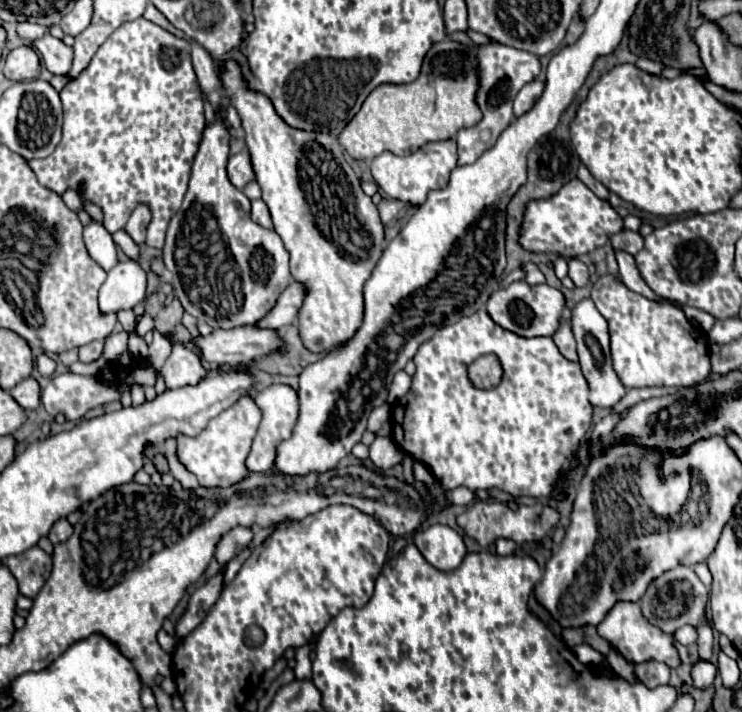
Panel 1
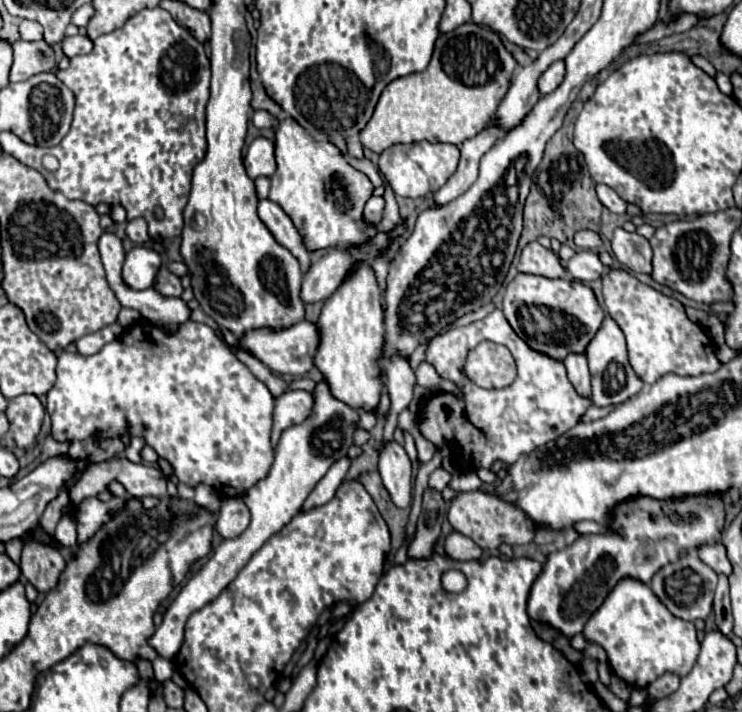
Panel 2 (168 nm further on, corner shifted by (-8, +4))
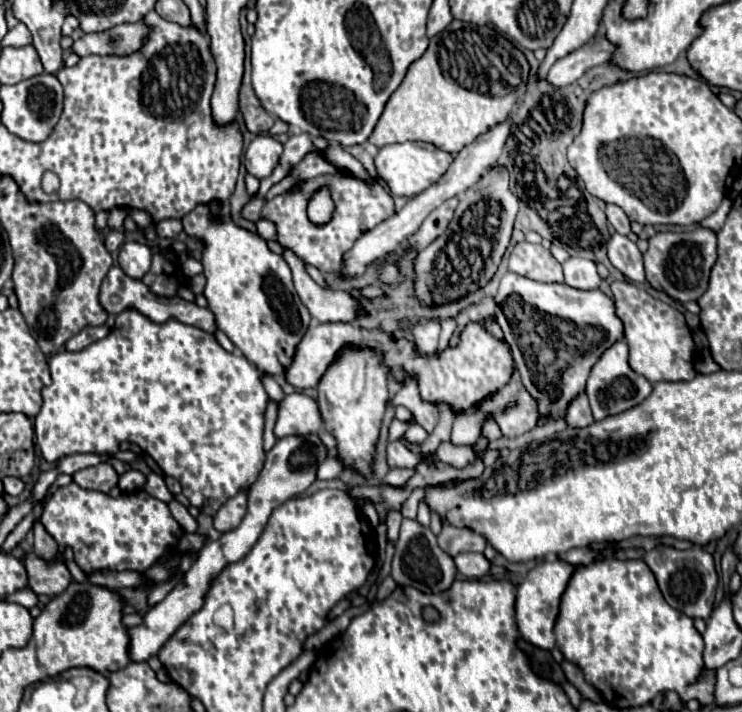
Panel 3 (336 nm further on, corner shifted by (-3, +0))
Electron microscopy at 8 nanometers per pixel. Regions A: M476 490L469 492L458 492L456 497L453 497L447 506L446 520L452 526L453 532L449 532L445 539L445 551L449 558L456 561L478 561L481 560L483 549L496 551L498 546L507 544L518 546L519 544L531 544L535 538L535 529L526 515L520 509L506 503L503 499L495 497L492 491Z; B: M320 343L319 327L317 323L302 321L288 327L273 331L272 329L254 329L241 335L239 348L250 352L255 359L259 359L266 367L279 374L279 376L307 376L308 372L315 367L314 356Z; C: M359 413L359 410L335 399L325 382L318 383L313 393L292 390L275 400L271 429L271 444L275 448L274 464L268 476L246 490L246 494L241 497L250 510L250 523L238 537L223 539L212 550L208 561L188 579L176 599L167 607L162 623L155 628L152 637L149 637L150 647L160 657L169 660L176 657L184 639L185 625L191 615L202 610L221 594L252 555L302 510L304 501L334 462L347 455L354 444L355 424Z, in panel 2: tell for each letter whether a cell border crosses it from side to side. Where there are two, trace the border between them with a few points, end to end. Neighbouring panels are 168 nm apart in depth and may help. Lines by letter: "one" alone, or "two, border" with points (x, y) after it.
A: two, border (453, 531), (456, 530), (469, 536), (482, 550)
B: one
C: two, border (313, 393), (313, 407), (309, 414), (298, 424), (289, 426), (279, 437), (275, 448)

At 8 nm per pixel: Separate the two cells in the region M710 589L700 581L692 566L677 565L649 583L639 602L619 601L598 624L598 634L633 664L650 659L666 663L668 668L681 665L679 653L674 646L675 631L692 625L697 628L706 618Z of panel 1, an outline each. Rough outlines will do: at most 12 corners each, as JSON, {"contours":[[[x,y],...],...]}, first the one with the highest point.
{"contours":[[[692,566],[649,583],[639,605],[673,635],[706,618],[710,589]],[[619,601],[597,628],[633,664],[681,665],[674,636]]]}

